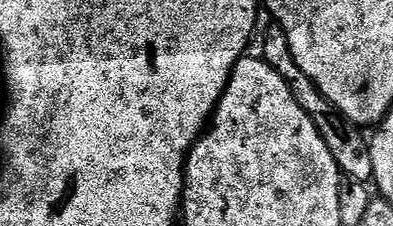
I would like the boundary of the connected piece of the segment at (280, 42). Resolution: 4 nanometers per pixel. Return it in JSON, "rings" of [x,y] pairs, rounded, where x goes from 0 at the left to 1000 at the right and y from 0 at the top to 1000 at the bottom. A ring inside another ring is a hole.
{"rings":[[[702,102],[677,146],[669,243],[679,283],[725,354],[730,385],[740,385],[740,420],[751,420],[751,456],[761,456],[761,473],[771,473],[771,491],[781,491],[781,509],[791,527],[791,544],[802,544],[812,597],[822,597],[822,633],[832,633],[832,650],[870,770],[891,801],[947,805],[949,708],[944,704],[944,637],[934,606],[919,593],[926,584],[898,540],[878,531],[865,491],[809,403],[802,367],[791,367],[791,350],[781,350],[781,332],[761,296],[761,279],[751,279],[751,243],[740,243],[740,208],[730,190],[730,155],[715,133],[712,111]]]}

